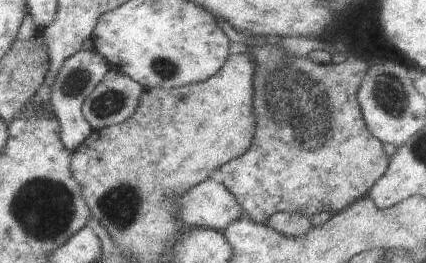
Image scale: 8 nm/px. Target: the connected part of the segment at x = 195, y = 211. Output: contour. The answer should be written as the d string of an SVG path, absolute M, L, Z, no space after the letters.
M217 177L186 191L178 206L178 220L185 229L209 228L223 233L230 223L245 215L242 205Z

